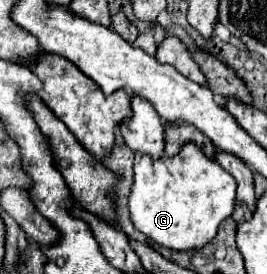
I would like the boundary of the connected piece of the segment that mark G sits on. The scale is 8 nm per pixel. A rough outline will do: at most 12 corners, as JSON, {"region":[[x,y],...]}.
{"region":[[188,144],[140,158],[130,218],[152,242],[210,244],[236,182]]}

